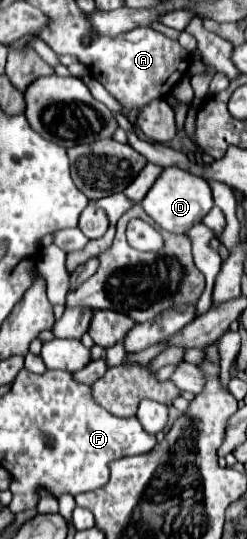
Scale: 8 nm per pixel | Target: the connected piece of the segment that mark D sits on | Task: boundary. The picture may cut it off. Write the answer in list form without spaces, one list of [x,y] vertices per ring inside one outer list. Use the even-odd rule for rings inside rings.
[[[167,167],[167,169],[163,169],[163,173],[157,177],[155,185],[149,189],[145,199],[141,201],[141,207],[163,231],[169,231],[173,235],[183,235],[193,225],[201,223],[201,219],[211,211],[213,195],[203,177],[197,177],[197,175],[177,169],[177,167]]]

